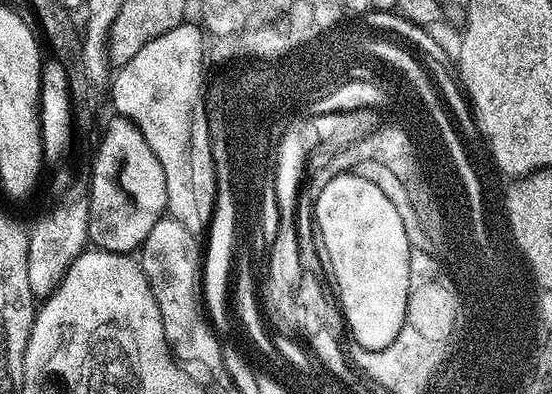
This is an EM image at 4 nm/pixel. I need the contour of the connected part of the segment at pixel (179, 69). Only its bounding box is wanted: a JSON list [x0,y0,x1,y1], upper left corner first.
[112,22,206,170]

